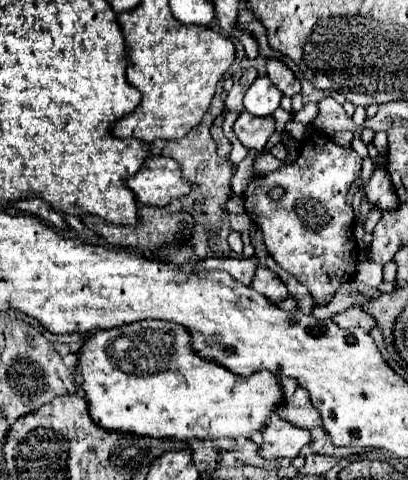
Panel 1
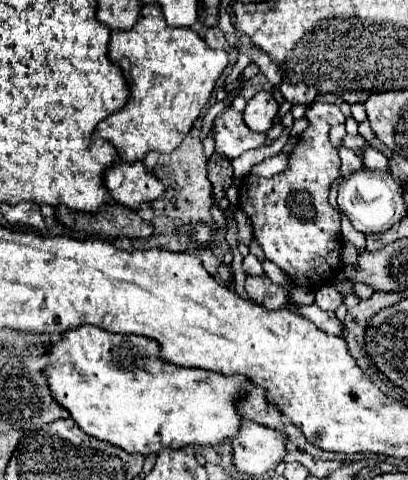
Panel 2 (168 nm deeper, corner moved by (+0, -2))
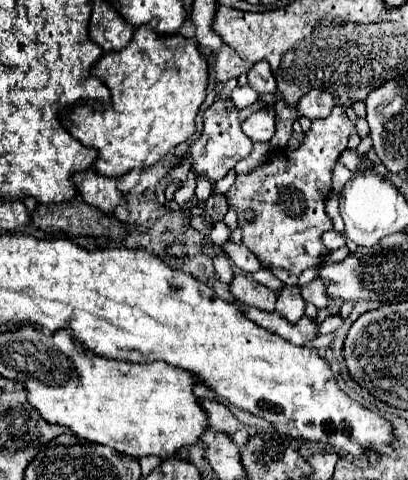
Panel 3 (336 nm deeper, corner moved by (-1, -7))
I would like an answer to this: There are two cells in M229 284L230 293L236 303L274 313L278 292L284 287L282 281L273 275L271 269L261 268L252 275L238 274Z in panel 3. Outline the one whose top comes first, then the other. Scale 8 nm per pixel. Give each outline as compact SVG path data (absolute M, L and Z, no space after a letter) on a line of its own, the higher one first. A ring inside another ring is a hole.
M261 268L261 270L256 271L251 276L256 283L262 283L262 285L269 287L272 291L280 292L280 289L284 287L282 281L273 275L271 269Z
M250 274L235 275L230 283L230 293L239 305L254 307L268 313L275 312L278 292L272 291L262 283L256 283Z

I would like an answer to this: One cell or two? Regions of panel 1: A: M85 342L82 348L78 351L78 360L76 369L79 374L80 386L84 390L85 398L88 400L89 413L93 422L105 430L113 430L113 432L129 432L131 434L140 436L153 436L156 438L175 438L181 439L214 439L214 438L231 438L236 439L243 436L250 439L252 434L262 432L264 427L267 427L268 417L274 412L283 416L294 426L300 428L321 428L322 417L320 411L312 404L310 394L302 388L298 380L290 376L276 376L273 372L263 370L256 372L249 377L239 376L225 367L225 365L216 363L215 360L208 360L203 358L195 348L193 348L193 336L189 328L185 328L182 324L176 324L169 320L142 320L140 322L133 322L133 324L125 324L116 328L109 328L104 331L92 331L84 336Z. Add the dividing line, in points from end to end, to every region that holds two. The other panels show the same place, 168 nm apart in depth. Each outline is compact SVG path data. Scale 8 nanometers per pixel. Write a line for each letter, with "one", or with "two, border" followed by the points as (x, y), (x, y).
A: two, border (279, 377), (284, 400), (283, 405), (276, 411)

